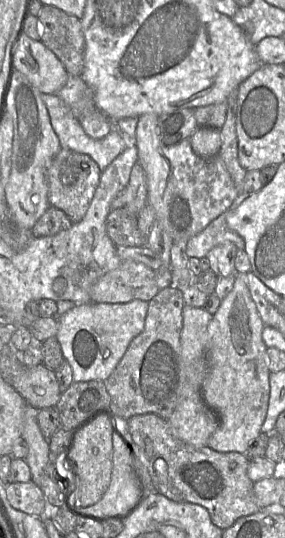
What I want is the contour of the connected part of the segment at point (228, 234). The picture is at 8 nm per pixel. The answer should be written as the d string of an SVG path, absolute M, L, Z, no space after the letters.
M226 213L214 219L203 231L187 241L186 254L189 258L205 258L214 247L233 243L241 250L245 248L243 238L226 224Z

